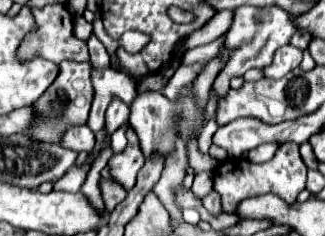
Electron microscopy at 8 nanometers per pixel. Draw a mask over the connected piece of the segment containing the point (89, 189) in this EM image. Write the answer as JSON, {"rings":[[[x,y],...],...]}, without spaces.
{"rings":[[[104,148],[100,150],[100,154],[94,158],[94,162],[90,164],[90,170],[88,170],[88,176],[86,176],[86,182],[82,184],[82,192],[86,194],[86,198],[92,202],[92,208],[102,214],[106,212],[104,208],[104,200],[102,200],[102,194],[100,194],[100,170],[106,166],[106,162],[110,160],[112,156],[112,148]]]}

